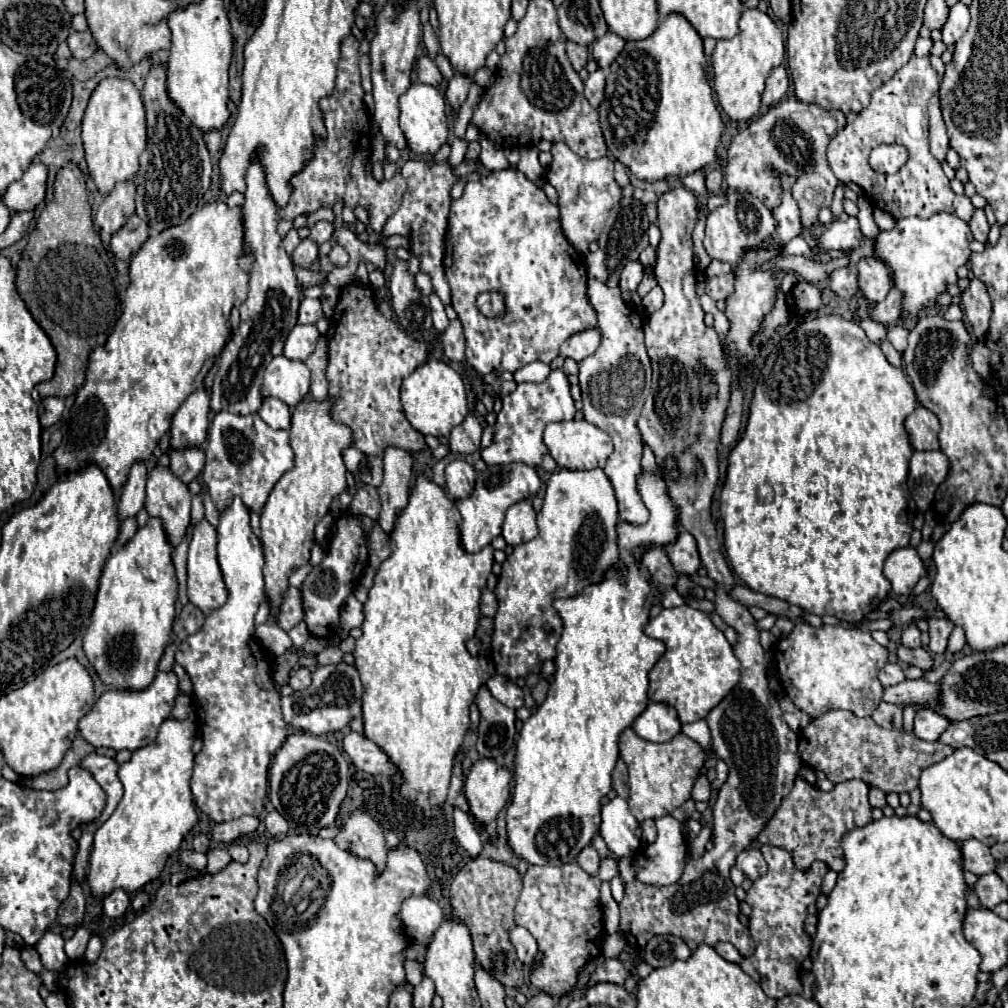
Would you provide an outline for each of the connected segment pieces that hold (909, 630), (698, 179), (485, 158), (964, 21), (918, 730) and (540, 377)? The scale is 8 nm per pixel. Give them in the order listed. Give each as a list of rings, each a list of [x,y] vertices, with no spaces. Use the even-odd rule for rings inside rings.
[[[910,623],[902,631],[902,645],[906,645],[906,647],[920,647],[920,629],[916,627],[916,623]]]
[[[696,171],[696,173],[688,175],[688,177],[682,177],[682,183],[684,183],[684,185],[690,189],[690,191],[694,191],[696,195],[706,193],[706,185],[704,185],[704,173],[702,173],[702,171]]]
[[[486,137],[480,139],[482,145],[482,153],[480,153],[480,163],[488,169],[488,171],[498,171],[498,169],[506,169],[508,161],[504,157],[504,151],[500,145],[488,141]]]
[[[956,3],[950,7],[950,15],[948,15],[948,21],[942,29],[942,41],[946,45],[954,45],[968,29],[970,25],[970,13],[968,13],[968,7],[964,3]]]
[[[922,709],[916,713],[914,719],[914,735],[924,741],[938,741],[940,735],[948,729],[948,725],[950,721],[946,717],[940,717],[930,709]]]
[[[534,361],[534,363],[528,363],[528,365],[524,365],[522,369],[518,369],[518,371],[514,373],[514,381],[516,381],[516,383],[524,383],[524,381],[540,383],[540,381],[544,381],[544,379],[548,377],[548,373],[550,373],[550,367],[548,367],[546,363]]]

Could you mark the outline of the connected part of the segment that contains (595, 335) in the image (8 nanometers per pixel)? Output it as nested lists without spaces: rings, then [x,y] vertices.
[[[586,329],[582,333],[572,335],[564,345],[560,347],[560,357],[570,357],[574,361],[582,361],[588,355],[592,355],[600,345],[600,333],[598,329]]]

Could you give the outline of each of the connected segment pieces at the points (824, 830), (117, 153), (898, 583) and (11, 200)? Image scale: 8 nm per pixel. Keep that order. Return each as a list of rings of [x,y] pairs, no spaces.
[[[798,777],[790,795],[782,799],[782,805],[776,815],[758,835],[758,841],[790,851],[798,869],[808,869],[808,865],[818,859],[830,865],[836,873],[840,873],[846,865],[844,851],[840,845],[844,835],[852,829],[866,827],[872,821],[870,815],[872,807],[868,803],[868,785],[864,785],[864,781],[852,779],[834,785],[832,791],[820,791],[818,787],[808,785]]]
[[[108,77],[98,83],[82,119],[82,141],[90,177],[100,193],[110,193],[118,181],[134,177],[138,157],[146,149],[146,113],[140,91],[130,79]]]
[[[912,547],[892,551],[884,563],[884,577],[890,581],[894,595],[910,593],[924,573],[924,563]]]
[[[36,159],[24,173],[20,181],[14,181],[8,191],[4,193],[4,203],[12,211],[34,209],[46,195],[46,181],[48,181],[48,167]]]

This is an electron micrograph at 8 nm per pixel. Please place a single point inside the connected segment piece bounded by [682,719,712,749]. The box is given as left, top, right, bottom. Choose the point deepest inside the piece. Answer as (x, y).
(698, 731)

